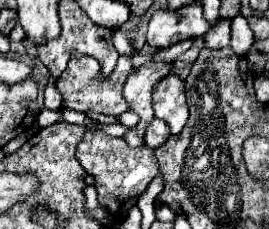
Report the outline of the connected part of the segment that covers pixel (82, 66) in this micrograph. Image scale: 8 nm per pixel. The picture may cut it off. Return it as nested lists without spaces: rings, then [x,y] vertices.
[[[72,53],[66,71],[60,75],[60,79],[56,81],[58,91],[62,93],[62,107],[64,109],[72,109],[72,111],[96,111],[102,115],[122,115],[128,111],[128,103],[122,95],[122,87],[128,79],[128,75],[132,73],[132,57],[130,55],[120,55],[118,65],[112,73],[112,77],[108,77],[108,81],[100,81],[98,79],[98,71],[100,65],[94,61],[94,57],[90,55],[80,55],[80,53]]]

